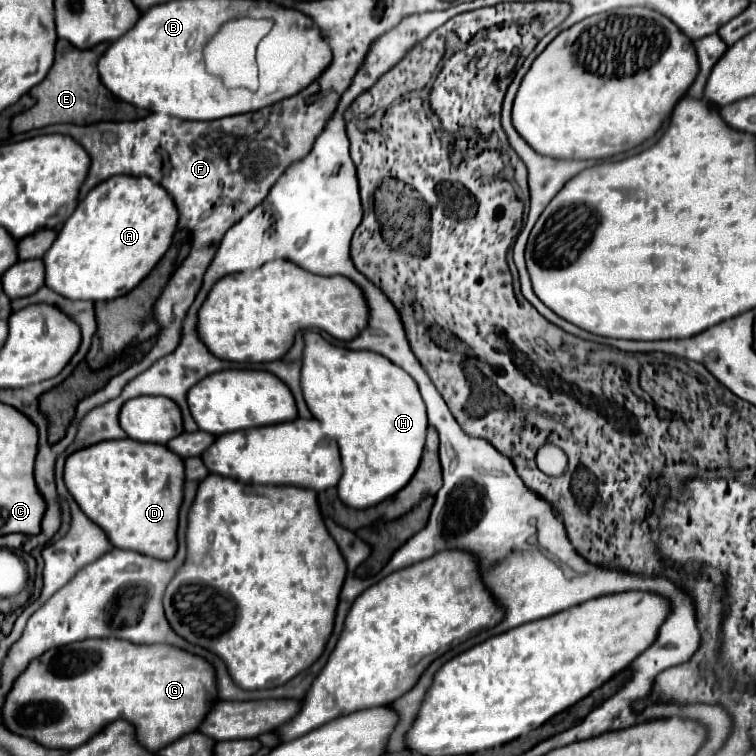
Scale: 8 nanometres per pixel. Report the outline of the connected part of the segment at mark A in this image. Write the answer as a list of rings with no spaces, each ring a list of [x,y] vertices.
[[[113,176],[95,186],[75,208],[69,220],[63,224],[53,246],[43,254],[45,286],[69,300],[113,300],[133,290],[159,262],[171,244],[177,226],[177,210],[163,186],[157,186],[151,178]]]

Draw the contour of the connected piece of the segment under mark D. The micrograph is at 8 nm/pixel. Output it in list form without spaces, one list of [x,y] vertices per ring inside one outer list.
[[[131,438],[105,440],[73,452],[63,470],[63,482],[83,514],[107,534],[115,548],[133,550],[157,560],[169,560],[177,552],[177,514],[183,500],[183,460],[161,444],[143,444]]]

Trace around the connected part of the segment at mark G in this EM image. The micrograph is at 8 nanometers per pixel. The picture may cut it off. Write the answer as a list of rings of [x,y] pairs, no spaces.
[[[93,638],[61,648],[51,648],[31,660],[5,696],[1,718],[9,732],[25,736],[45,748],[59,750],[77,748],[87,742],[91,734],[97,734],[103,726],[115,720],[127,720],[135,726],[137,742],[145,750],[157,752],[183,734],[197,730],[199,722],[209,712],[209,704],[213,704],[215,698],[215,672],[199,656],[193,656],[169,644],[145,646],[117,638]]]

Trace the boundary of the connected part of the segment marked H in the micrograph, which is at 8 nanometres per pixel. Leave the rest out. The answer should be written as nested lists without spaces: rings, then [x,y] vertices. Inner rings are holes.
[[[307,332],[303,340],[305,348],[301,358],[301,392],[313,418],[317,418],[323,424],[325,434],[335,438],[339,444],[343,476],[337,484],[337,494],[345,506],[355,510],[377,506],[379,502],[395,496],[419,466],[427,435],[427,411],[419,388],[415,380],[409,378],[409,374],[405,374],[399,366],[381,354],[367,350],[355,352],[349,348],[333,346],[317,332]]]

